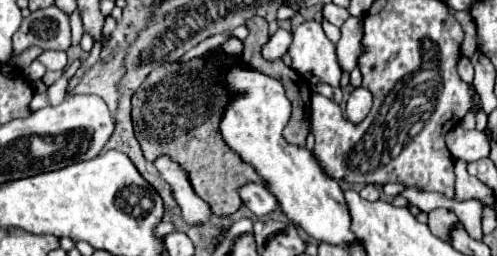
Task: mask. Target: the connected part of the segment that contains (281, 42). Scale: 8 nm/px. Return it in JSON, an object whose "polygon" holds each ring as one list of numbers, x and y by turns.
{"polygon":[[278,29,274,35,270,35,268,43,262,47,262,57,266,61,282,59,288,53,290,43,292,43,292,33,286,29]]}

